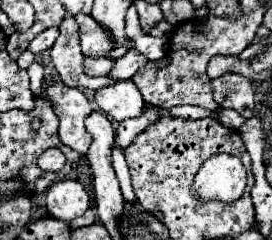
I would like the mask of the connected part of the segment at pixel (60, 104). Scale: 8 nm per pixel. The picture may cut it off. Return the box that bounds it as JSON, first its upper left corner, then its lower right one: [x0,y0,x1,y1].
[45,83,93,155]

